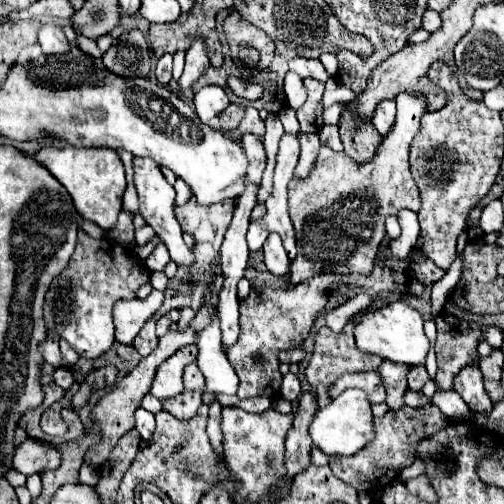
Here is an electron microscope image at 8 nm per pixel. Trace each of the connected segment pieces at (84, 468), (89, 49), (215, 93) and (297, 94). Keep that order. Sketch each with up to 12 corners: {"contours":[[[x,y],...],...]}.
{"contours":[[[88,464],[79,470],[79,483],[95,486],[100,471]],[[79,35],[77,44],[84,54],[101,59],[94,40]],[[203,86],[195,94],[195,112],[211,122],[229,106],[223,86]],[[295,72],[285,76],[285,96],[291,108],[307,98],[303,80]]]}

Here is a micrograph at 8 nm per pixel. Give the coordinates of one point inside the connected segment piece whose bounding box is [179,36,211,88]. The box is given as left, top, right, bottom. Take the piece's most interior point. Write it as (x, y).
(196, 62)

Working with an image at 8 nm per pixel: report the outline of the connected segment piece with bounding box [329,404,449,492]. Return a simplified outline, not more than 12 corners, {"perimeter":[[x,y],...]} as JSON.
{"perimeter":[[433,404],[373,420],[375,440],[331,456],[355,490],[385,488],[413,464],[415,444],[445,428]]}

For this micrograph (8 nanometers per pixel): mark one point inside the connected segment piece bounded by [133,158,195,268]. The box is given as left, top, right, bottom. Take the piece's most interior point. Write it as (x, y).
(156, 196)

